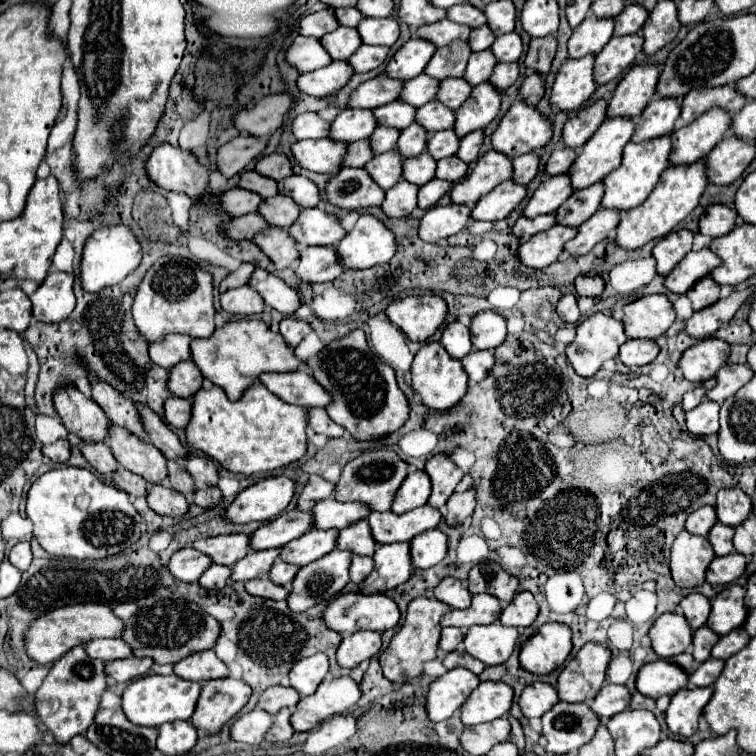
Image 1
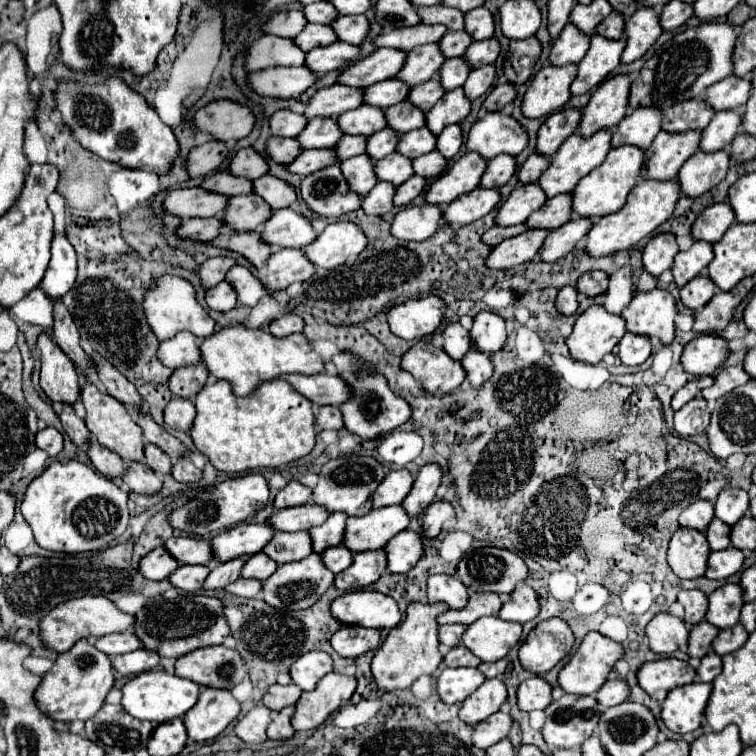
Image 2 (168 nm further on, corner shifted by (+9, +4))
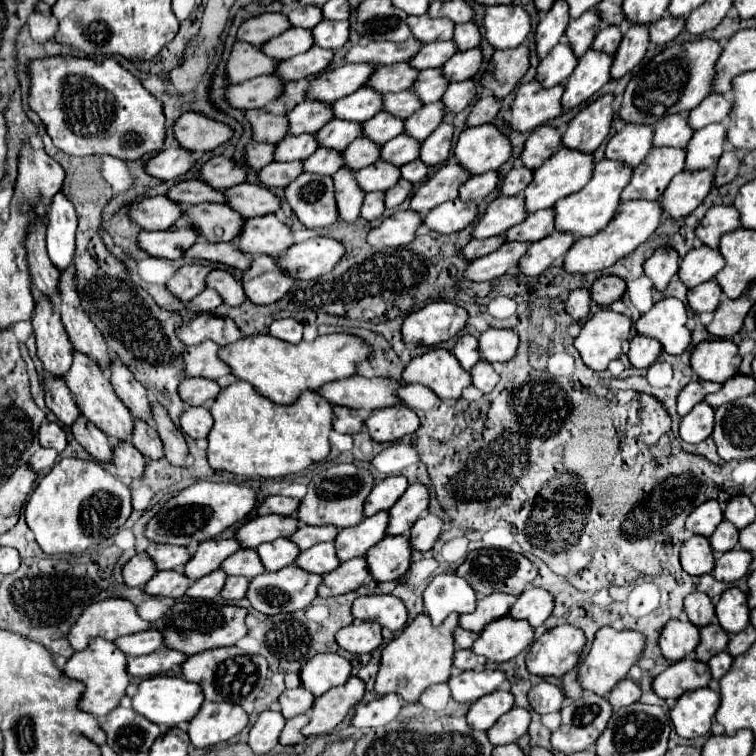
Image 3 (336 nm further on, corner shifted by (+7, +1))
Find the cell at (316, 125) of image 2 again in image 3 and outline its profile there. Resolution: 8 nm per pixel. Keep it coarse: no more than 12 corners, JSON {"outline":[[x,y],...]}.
{"outline":[[286,135],[274,161],[302,161],[312,155],[314,135]]}

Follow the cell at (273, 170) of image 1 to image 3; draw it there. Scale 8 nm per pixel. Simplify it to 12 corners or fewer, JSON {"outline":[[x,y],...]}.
{"outline":[[224,155],[200,167],[200,181],[218,191],[244,183],[246,173]]}

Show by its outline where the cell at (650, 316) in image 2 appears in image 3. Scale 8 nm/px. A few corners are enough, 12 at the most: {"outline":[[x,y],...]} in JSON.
{"outline":[[666,297],[638,319],[640,335],[682,355],[692,341],[680,299]]}

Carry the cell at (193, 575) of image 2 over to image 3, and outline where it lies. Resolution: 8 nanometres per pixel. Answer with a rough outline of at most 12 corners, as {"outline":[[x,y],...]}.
{"outline":[[158,571],[144,593],[182,597],[190,581],[178,571]]}

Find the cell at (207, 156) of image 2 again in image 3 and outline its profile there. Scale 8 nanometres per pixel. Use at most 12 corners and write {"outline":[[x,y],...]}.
{"outline":[[170,147],[144,165],[150,177],[172,181],[192,169],[188,151]]}

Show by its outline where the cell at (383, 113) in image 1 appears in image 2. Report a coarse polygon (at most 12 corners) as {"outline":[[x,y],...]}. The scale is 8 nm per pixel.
{"outline":[[362,104],[338,116],[346,134],[386,128],[382,108]]}

